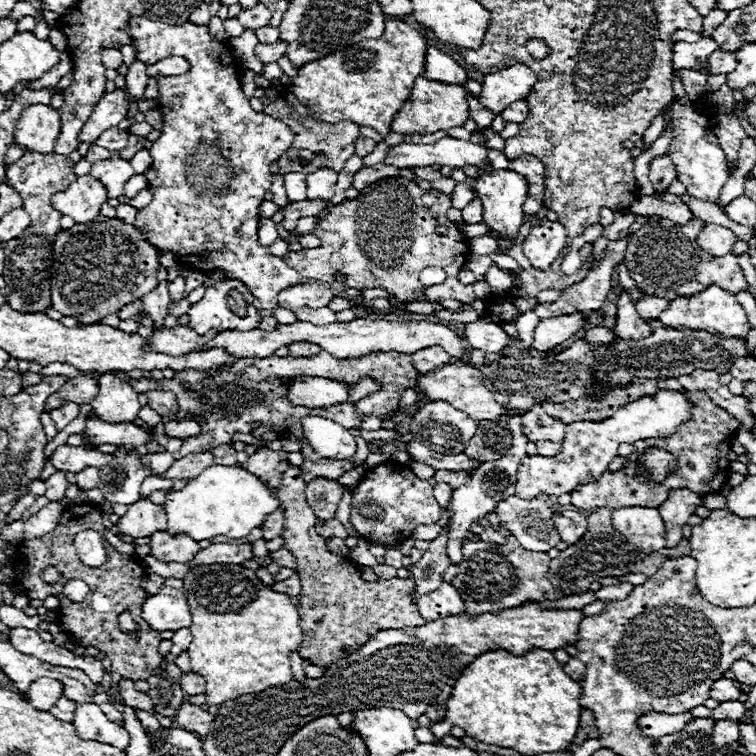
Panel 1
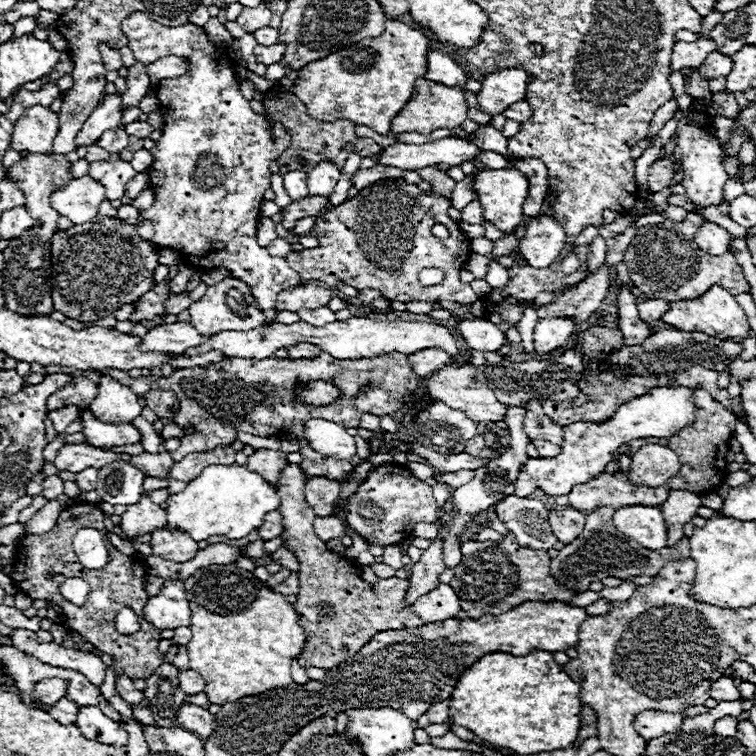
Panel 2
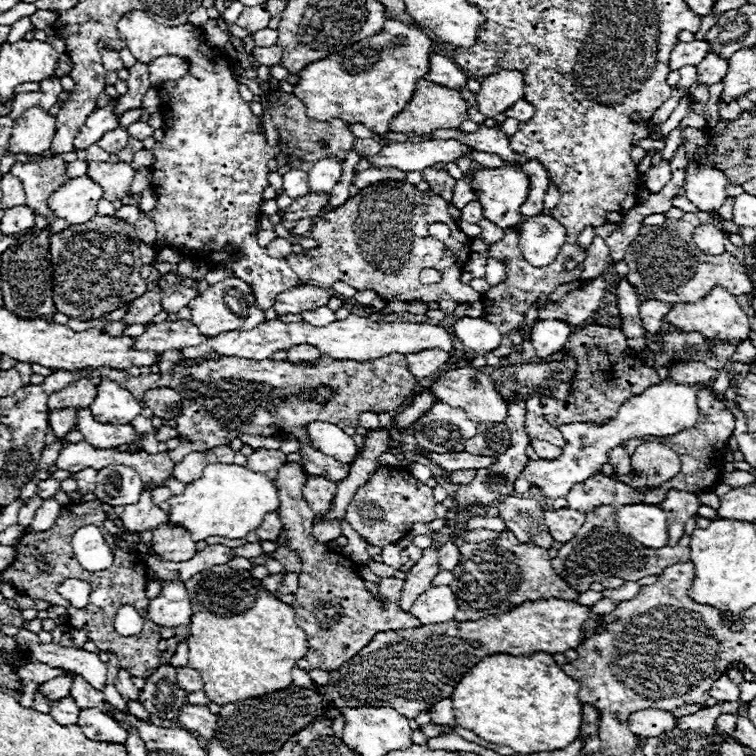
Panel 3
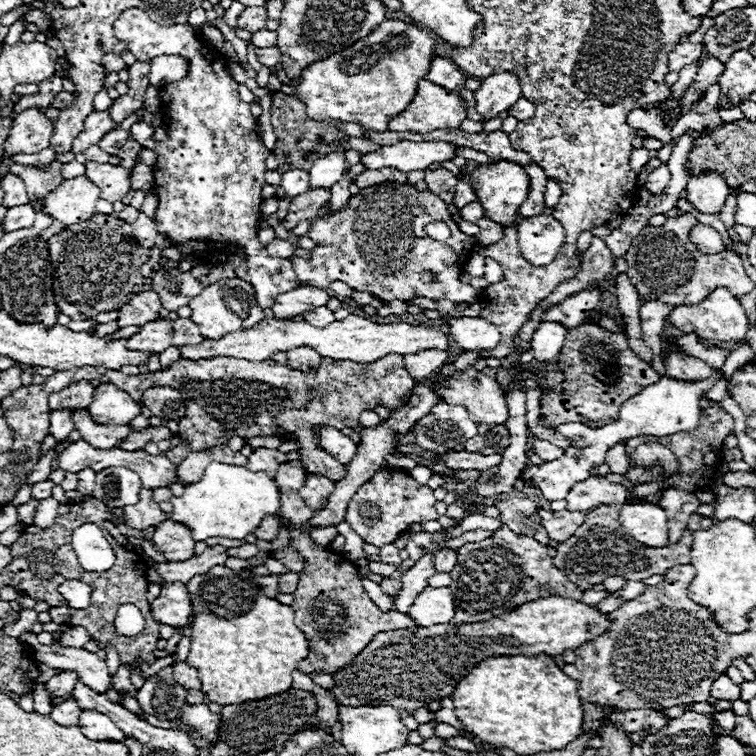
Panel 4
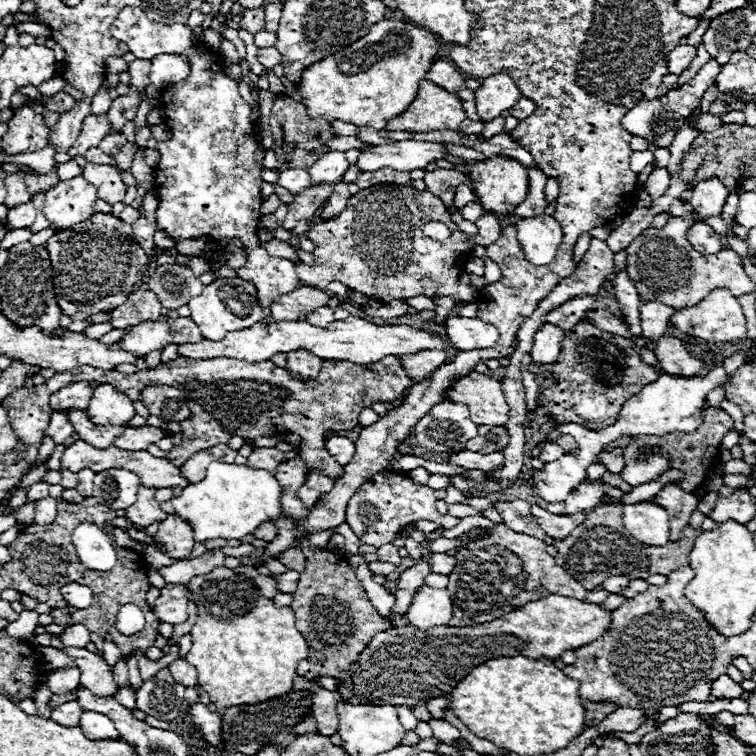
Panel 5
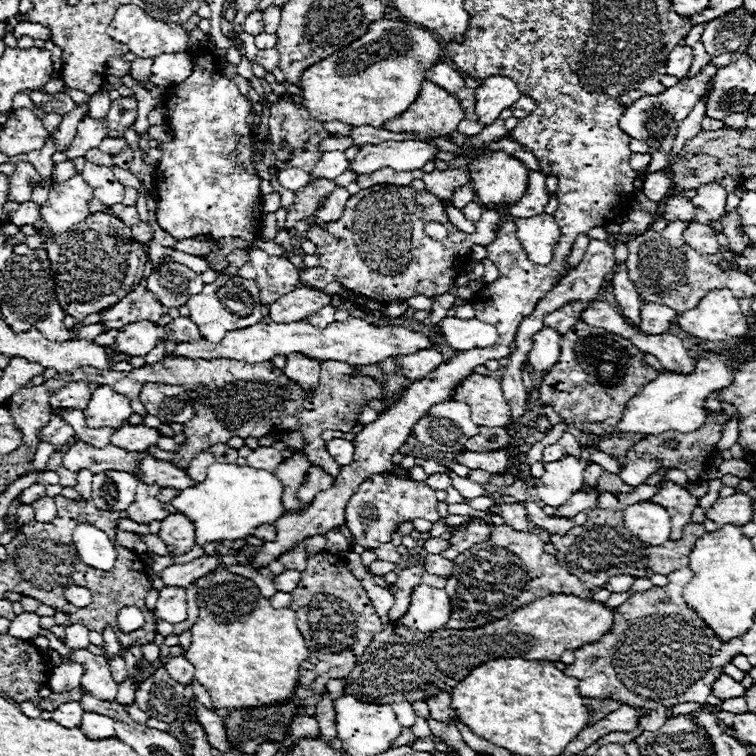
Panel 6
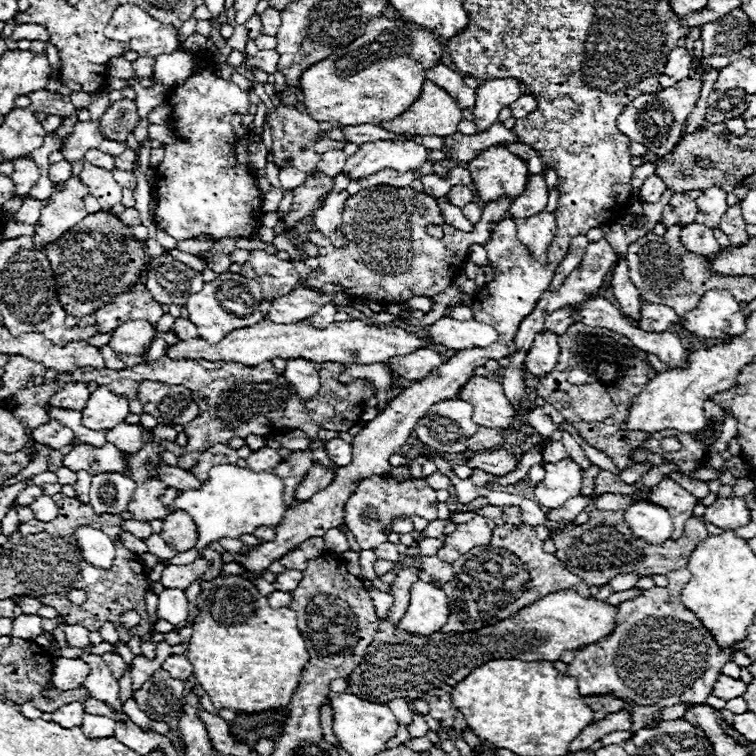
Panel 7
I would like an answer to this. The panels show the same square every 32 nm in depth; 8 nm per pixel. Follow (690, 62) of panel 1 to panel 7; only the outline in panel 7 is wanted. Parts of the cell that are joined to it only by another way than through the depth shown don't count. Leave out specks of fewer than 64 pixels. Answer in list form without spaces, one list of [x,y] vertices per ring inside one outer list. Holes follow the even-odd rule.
[[[676,46],[668,54],[668,64],[664,68],[664,74],[674,76],[676,80],[684,80],[688,78],[688,72],[690,72],[690,52],[682,46]]]

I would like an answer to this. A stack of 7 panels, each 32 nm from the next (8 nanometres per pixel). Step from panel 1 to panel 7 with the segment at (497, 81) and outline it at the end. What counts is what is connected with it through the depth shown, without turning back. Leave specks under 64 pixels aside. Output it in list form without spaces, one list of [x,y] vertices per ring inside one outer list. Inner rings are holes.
[[[488,78],[480,88],[476,88],[476,126],[478,132],[490,128],[504,106],[510,106],[522,96],[520,84],[514,78]]]

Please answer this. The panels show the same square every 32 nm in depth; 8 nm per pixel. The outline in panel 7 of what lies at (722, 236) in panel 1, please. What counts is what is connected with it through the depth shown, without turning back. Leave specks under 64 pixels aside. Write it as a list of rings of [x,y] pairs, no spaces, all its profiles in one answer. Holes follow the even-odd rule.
[[[696,222],[688,224],[684,232],[680,234],[680,240],[684,240],[684,246],[688,250],[702,254],[702,256],[710,256],[720,250],[720,244],[714,238],[714,230],[704,224],[696,224]]]

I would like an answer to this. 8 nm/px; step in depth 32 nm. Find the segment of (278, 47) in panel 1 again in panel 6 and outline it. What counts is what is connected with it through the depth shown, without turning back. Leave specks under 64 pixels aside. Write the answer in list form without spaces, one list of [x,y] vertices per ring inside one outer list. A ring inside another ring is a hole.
[[[266,48],[266,50],[258,50],[258,56],[256,56],[256,62],[262,64],[266,68],[266,72],[272,72],[276,66],[278,66],[278,60],[280,60],[280,54],[276,48]]]

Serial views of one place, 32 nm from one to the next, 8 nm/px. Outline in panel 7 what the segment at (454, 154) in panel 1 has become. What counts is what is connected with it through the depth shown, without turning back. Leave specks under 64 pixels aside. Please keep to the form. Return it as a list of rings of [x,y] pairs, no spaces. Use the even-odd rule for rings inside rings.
[[[366,142],[354,156],[348,158],[344,172],[354,180],[360,176],[370,176],[372,172],[380,172],[384,168],[392,168],[396,172],[414,172],[430,160],[428,152],[428,148],[416,142]]]

